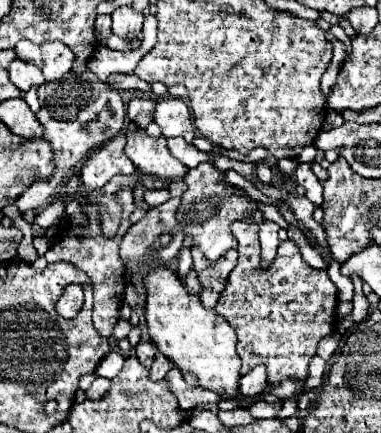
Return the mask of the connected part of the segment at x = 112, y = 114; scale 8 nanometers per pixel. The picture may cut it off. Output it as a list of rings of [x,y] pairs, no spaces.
[[[68,72],[60,80],[46,84],[46,100],[36,114],[38,122],[44,126],[42,136],[50,136],[52,152],[54,152],[54,166],[56,172],[50,180],[36,180],[18,200],[16,206],[26,212],[30,208],[38,210],[48,204],[48,200],[56,194],[56,188],[66,182],[76,168],[92,154],[92,150],[106,144],[106,140],[114,138],[126,122],[126,108],[120,94],[110,88],[106,82],[100,82],[92,72]]]

